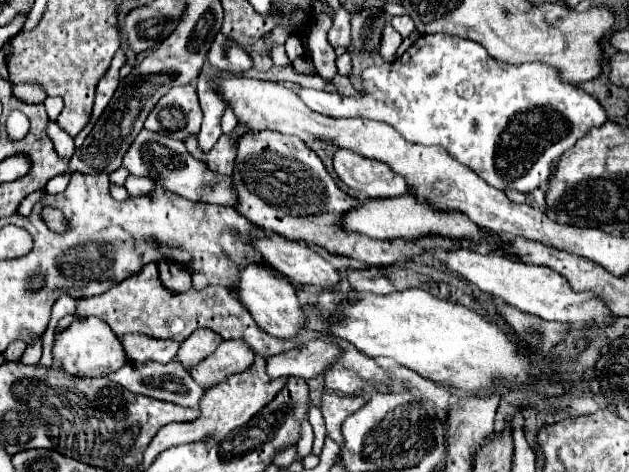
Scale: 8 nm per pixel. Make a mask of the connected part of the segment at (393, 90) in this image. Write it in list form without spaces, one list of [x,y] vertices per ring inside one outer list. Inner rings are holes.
[[[446,33],[422,35],[402,57],[396,57],[394,63],[376,63],[366,67],[362,71],[362,89],[356,97],[304,87],[296,87],[296,93],[320,115],[382,121],[394,127],[410,143],[440,145],[458,163],[478,173],[498,191],[516,189],[524,195],[546,183],[550,167],[558,155],[574,147],[586,131],[606,123],[602,105],[582,89],[562,83],[558,79],[558,71],[552,67],[546,67],[544,63],[524,63],[518,67],[504,65],[492,59],[482,45]]]

